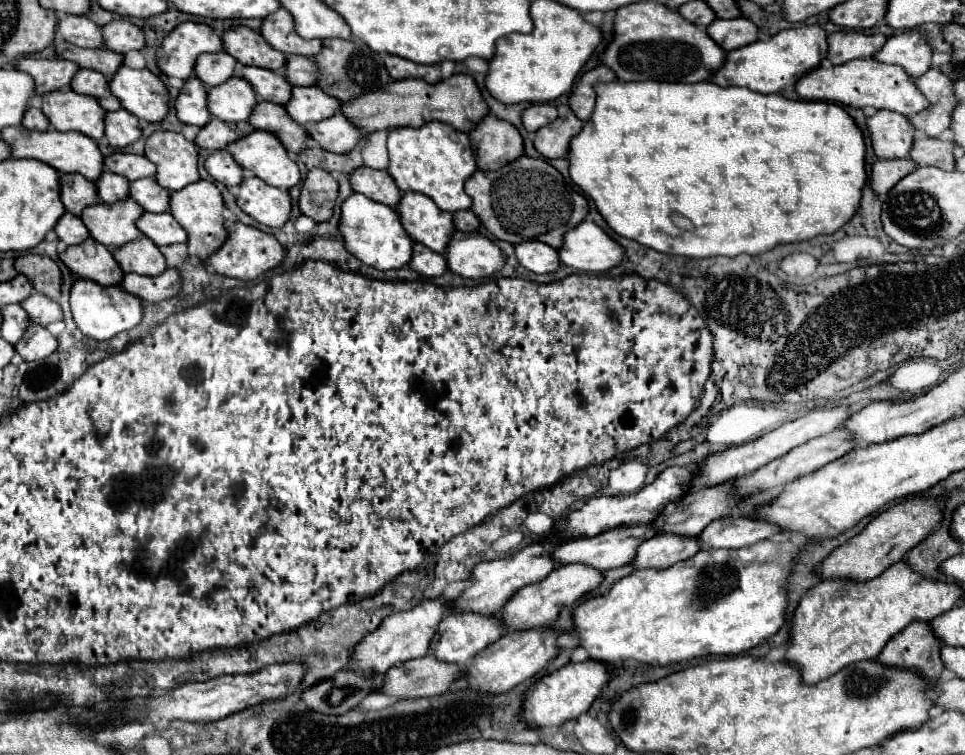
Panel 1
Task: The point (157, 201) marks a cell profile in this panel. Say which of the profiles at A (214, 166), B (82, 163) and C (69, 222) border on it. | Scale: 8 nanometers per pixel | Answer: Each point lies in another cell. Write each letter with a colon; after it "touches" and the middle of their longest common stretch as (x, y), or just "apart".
A: apart
B: apart
C: apart

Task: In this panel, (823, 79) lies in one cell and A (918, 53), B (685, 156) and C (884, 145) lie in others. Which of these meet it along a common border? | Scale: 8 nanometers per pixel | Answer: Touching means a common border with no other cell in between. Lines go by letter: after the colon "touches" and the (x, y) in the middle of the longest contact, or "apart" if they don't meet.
A: touches (895, 64)
B: touches (823, 100)
C: touches (893, 110)

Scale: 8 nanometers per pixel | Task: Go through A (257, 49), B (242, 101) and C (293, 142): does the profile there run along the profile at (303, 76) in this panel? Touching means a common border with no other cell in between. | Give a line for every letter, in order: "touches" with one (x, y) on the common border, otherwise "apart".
A: touches (286, 63)
B: apart
C: apart

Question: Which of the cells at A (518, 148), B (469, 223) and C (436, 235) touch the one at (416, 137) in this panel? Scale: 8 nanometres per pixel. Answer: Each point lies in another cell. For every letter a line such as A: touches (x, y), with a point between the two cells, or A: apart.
A: touches (473, 151)
B: touches (461, 210)
C: touches (430, 198)

